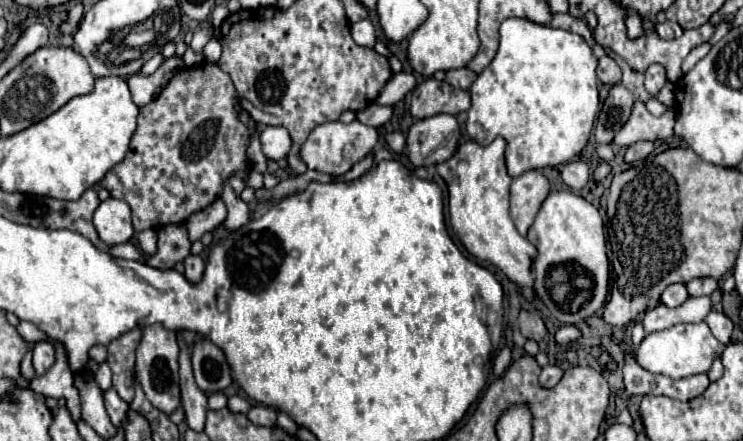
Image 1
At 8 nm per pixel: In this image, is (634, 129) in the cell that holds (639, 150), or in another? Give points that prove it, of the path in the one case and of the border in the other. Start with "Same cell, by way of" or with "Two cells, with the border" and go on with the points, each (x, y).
Two cells, with the border (622, 151), (626, 149), (626, 147), (635, 144), (635, 142), (640, 141), (651, 141), (657, 144)

